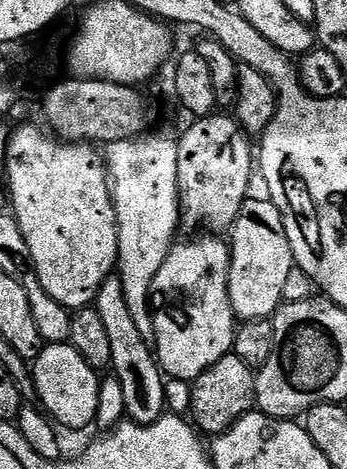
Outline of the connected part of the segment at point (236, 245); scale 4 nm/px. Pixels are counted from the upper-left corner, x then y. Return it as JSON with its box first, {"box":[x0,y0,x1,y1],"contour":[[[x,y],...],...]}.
{"box":[228,196,294,322],"contour":[[[249,196],[236,222],[230,228],[232,259],[228,269],[230,304],[237,319],[253,322],[259,318],[271,319],[285,301],[284,289],[294,274],[292,249],[286,237],[286,228],[278,208],[267,197]]]}

